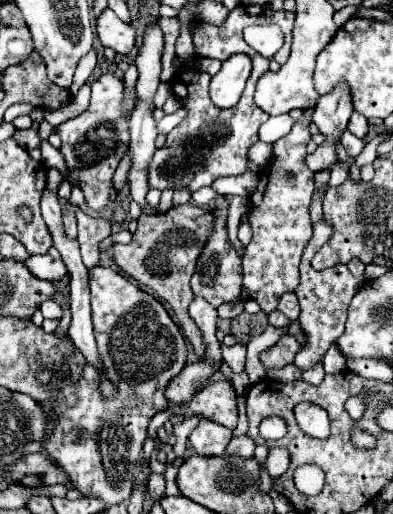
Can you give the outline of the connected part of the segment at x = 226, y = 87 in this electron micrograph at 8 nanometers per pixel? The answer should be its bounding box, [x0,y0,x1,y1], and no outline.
[209,53,251,107]

